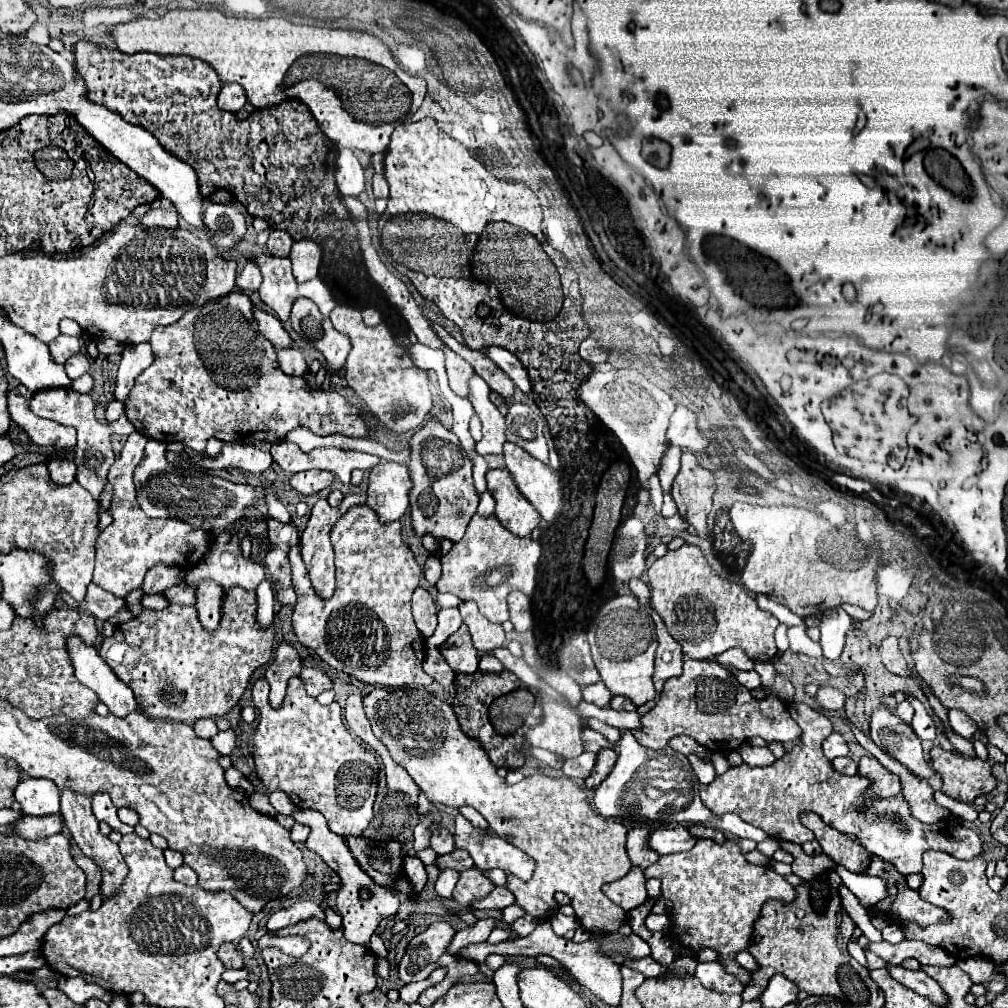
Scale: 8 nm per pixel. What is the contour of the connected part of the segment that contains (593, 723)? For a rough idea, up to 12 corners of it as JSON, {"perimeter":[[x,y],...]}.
{"perimeter":[[588,719],[588,727],[602,733],[610,743],[618,743],[622,733],[596,719]]}

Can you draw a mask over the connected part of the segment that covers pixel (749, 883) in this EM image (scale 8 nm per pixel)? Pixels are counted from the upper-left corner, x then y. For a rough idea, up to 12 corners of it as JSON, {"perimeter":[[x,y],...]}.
{"perimeter":[[698,839],[644,869],[672,901],[672,937],[744,987],[736,953],[768,899],[796,889],[736,841]]}

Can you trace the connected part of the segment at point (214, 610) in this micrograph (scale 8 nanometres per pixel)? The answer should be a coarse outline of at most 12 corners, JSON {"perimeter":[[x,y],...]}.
{"perimeter":[[200,583],[198,619],[206,631],[220,623],[220,587]]}

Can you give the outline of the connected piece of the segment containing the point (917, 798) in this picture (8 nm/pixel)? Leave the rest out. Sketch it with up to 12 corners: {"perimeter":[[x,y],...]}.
{"perimeter":[[854,725],[858,743],[900,777],[914,819],[932,825],[950,811],[936,805],[934,789],[892,761]]}

